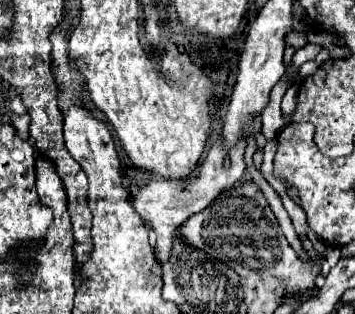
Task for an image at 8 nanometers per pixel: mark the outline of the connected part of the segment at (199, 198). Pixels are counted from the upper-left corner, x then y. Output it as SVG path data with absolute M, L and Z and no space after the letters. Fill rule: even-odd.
M245 137L237 143L237 147L233 147L229 151L231 157L231 167L223 169L223 157L227 155L227 151L223 151L221 141L213 143L213 147L209 149L205 161L199 165L199 173L193 179L187 179L185 183L177 183L173 179L155 179L149 181L133 199L133 207L135 211L143 217L145 223L149 223L155 231L157 231L157 242L155 246L156 257L163 265L167 263L167 259L171 257L171 233L177 225L181 225L185 219L189 219L191 215L195 215L197 211L203 211L217 195L221 195L223 191L227 191L229 187L233 187L245 171L245 163L243 163L243 151L245 151Z

